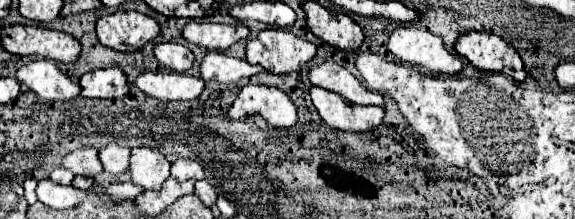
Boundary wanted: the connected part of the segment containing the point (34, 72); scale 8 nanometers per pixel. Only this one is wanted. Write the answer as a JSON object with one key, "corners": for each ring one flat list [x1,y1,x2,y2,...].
{"corners":[[44,58,24,64,16,72,16,78,24,82,32,92,36,92,42,100,70,100,80,94,80,86,64,76,54,62]]}

